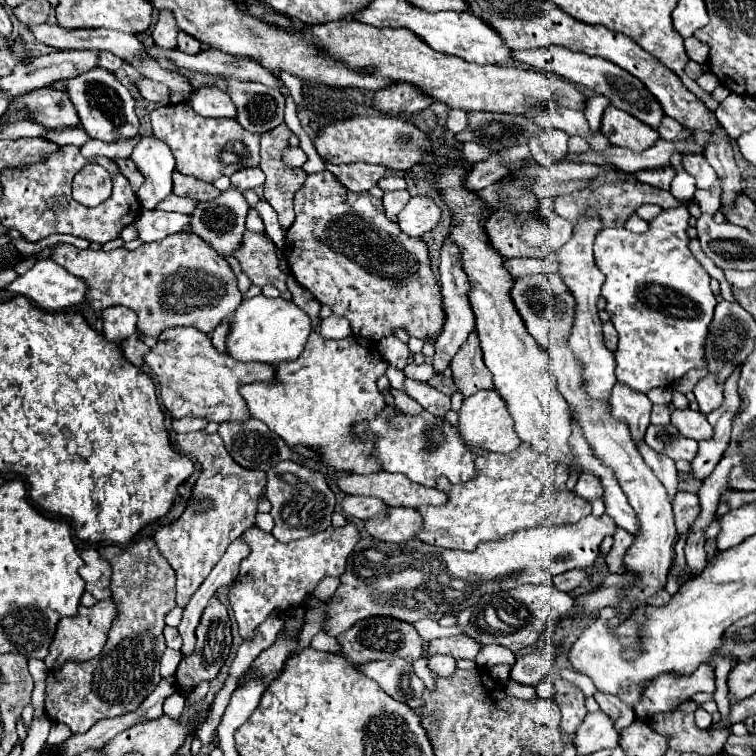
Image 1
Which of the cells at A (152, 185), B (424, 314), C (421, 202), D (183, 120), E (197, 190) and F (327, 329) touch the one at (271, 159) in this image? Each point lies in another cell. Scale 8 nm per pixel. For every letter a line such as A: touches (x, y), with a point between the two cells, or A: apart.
A: apart
B: touches (293, 203)
C: apart
D: touches (259, 151)
E: apart
F: apart

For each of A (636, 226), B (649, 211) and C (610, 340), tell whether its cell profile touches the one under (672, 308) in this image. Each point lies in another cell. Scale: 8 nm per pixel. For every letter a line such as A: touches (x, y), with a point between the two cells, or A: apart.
A: touches (638, 233)
B: touches (656, 216)
C: touches (616, 334)

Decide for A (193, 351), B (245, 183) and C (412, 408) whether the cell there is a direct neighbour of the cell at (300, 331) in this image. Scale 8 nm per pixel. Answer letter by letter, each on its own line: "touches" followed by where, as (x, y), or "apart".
A: touches (250, 361)
B: apart
C: apart

